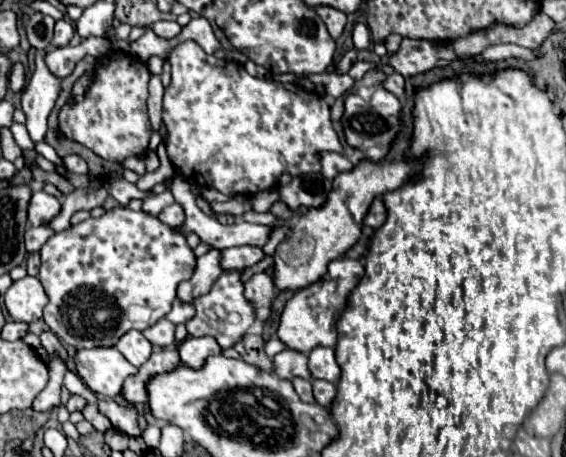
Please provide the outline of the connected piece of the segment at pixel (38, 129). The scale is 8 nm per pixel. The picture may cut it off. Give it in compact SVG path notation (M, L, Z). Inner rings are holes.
M45 51L37 53L37 69L33 77L29 79L29 85L23 89L21 105L23 113L27 117L25 127L33 139L33 143L39 143L45 139L47 133L47 117L55 107L55 101L61 91L61 81L57 77L51 77L51 71L45 65Z

